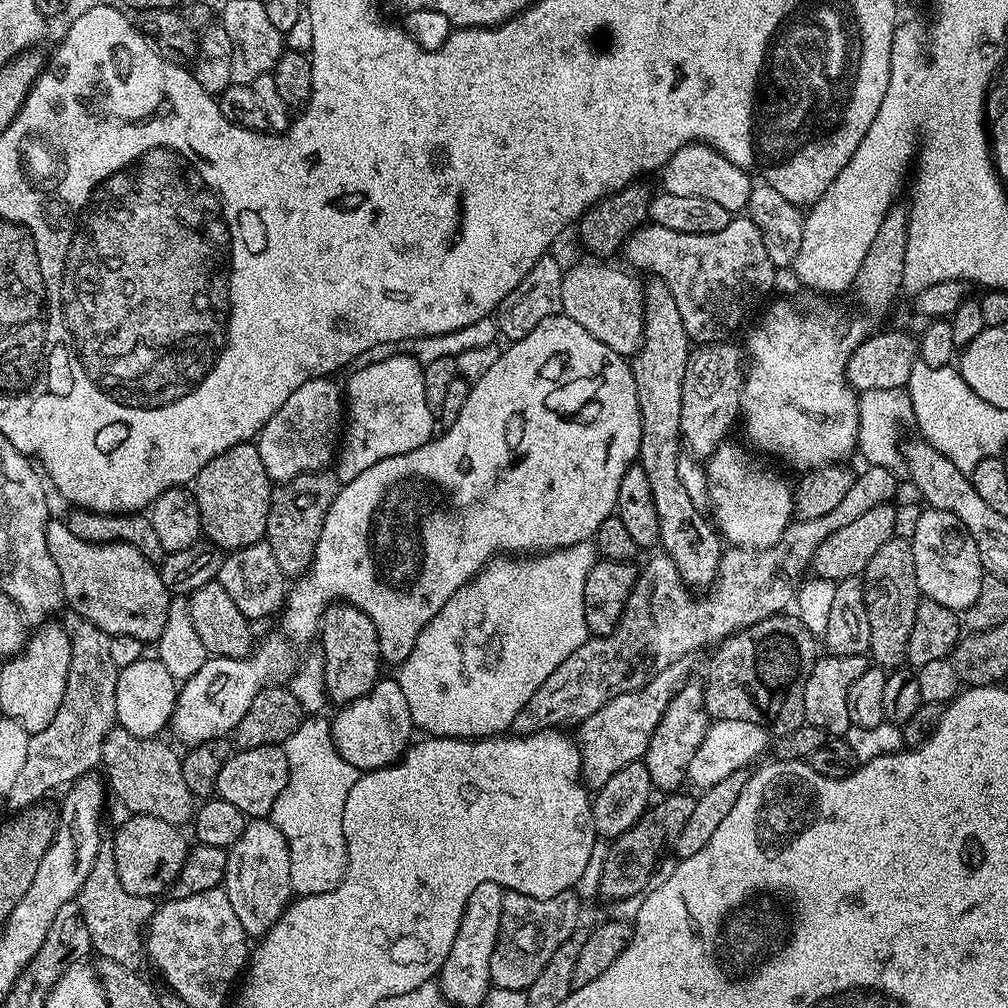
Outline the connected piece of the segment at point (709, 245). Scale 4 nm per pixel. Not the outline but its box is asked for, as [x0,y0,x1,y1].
[622,218,778,346]

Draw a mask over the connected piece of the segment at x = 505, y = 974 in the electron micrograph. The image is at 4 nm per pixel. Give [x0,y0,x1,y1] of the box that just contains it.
[490,891,581,990]

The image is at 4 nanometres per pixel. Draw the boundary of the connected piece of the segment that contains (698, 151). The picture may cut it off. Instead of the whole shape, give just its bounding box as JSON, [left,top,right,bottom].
[663,142,754,214]

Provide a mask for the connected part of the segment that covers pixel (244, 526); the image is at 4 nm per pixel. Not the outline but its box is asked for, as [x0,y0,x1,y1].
[194,442,274,550]

